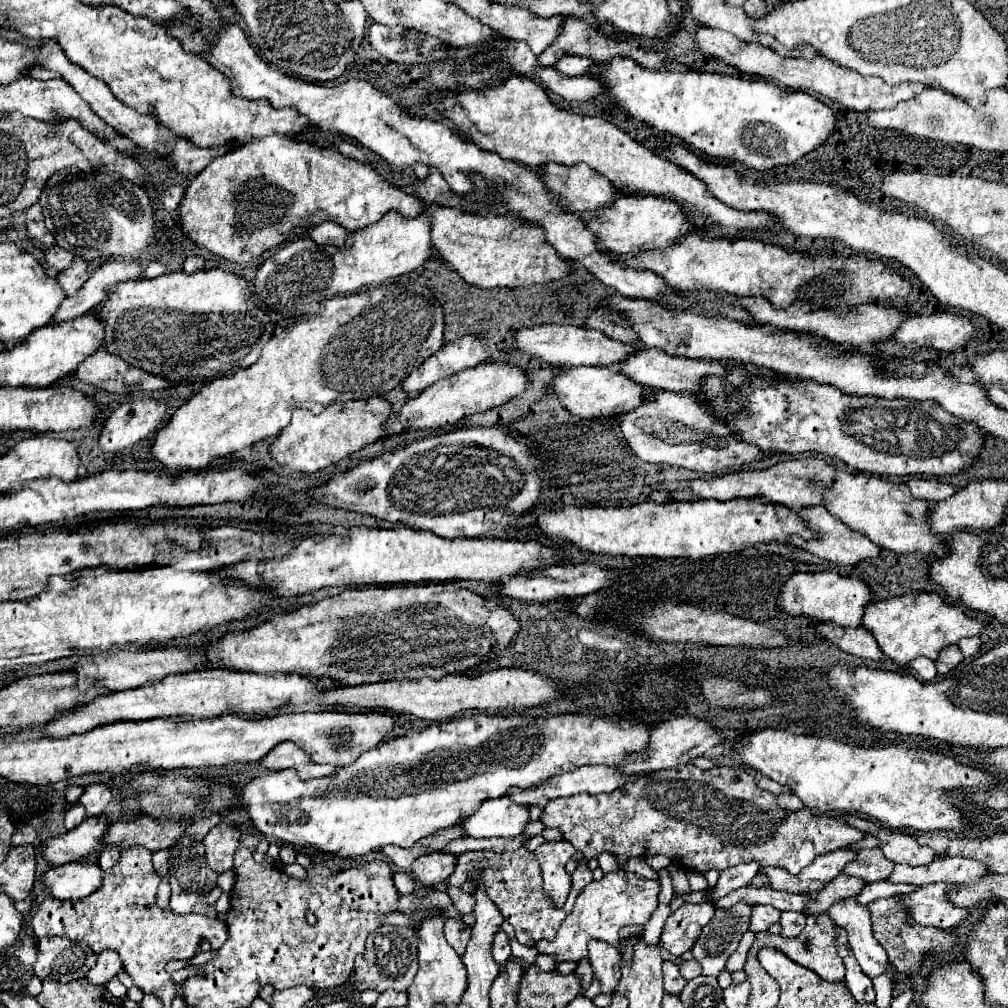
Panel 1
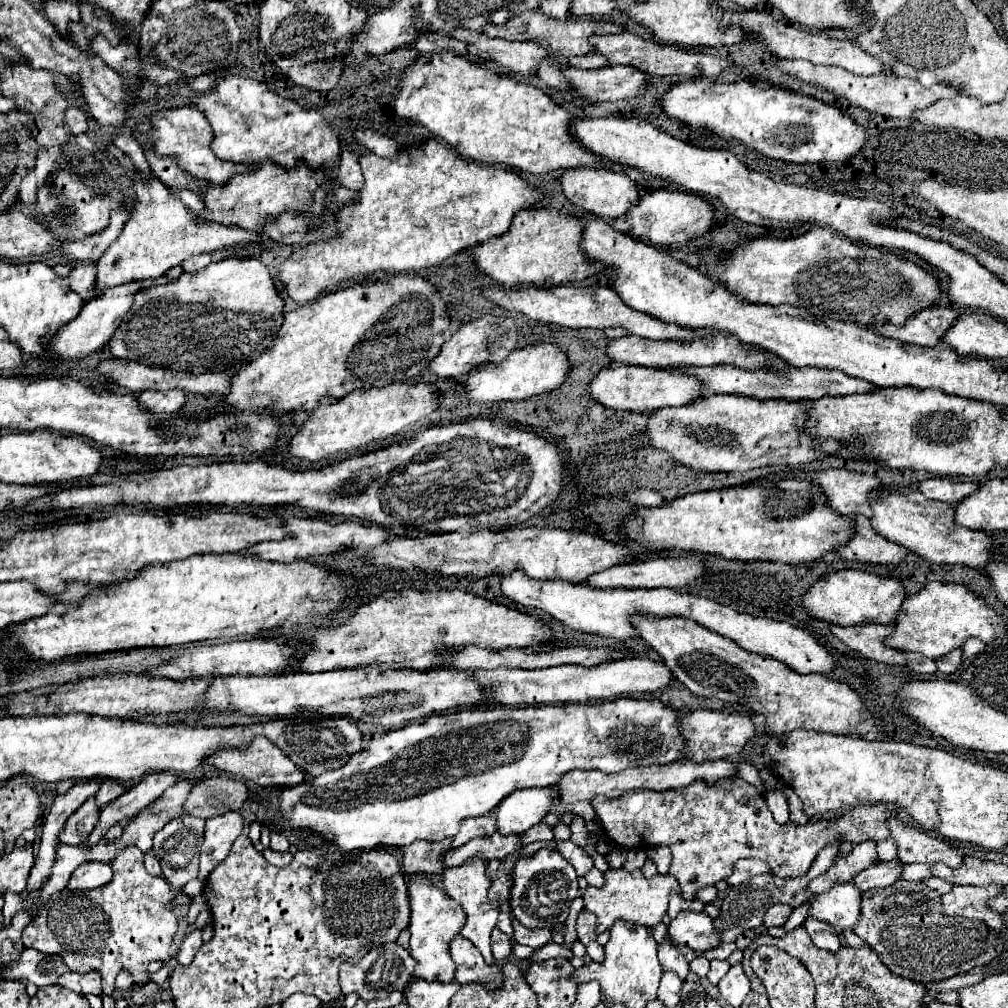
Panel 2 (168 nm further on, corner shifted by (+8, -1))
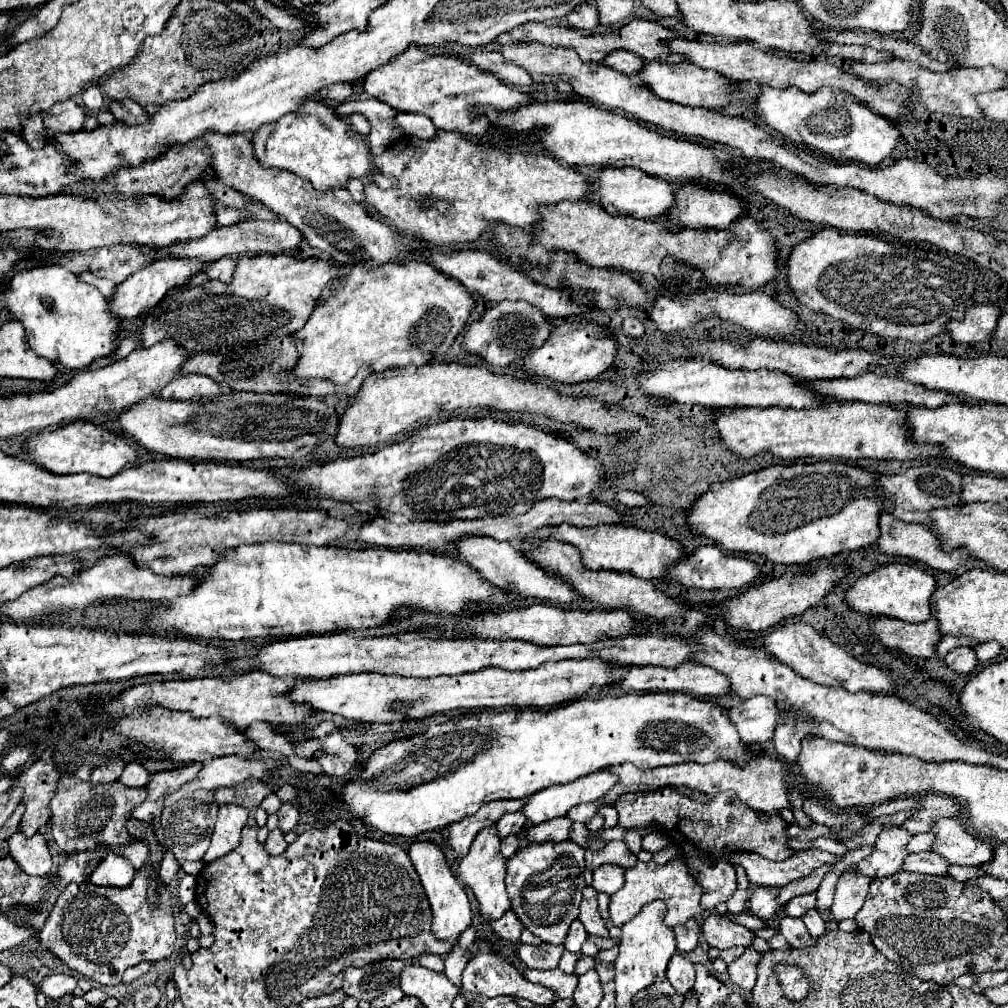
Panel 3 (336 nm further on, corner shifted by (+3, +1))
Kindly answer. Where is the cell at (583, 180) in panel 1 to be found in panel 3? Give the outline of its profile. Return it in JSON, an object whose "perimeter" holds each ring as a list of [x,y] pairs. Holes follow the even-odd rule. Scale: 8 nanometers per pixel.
{"perimeter":[[[605,168],[601,176],[595,180],[595,190],[599,194],[603,208],[609,214],[651,218],[651,216],[661,216],[675,206],[675,190],[669,182],[633,168]]]}

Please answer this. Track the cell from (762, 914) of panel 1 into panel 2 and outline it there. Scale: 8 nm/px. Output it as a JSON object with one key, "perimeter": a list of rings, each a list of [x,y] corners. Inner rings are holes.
{"perimeter":[[[774,904],[772,908],[768,908],[768,912],[764,914],[764,926],[770,928],[770,926],[782,926],[788,918],[788,914],[792,912],[792,906],[786,906],[786,904]]]}

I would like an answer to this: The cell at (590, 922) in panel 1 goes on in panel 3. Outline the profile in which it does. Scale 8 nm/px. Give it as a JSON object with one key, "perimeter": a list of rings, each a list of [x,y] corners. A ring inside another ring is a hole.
{"perimeter":[[[679,856],[663,866],[655,864],[653,860],[651,862],[639,862],[635,868],[627,868],[625,870],[625,886],[615,892],[611,896],[611,908],[609,908],[609,914],[611,914],[611,922],[617,924],[617,926],[623,926],[623,922],[631,920],[639,908],[647,902],[653,902],[653,900],[663,900],[667,904],[667,926],[677,926],[677,924],[683,924],[685,920],[689,918],[697,918],[697,916],[703,916],[703,906],[701,906],[701,886],[699,882],[695,880],[695,876],[691,874],[691,870],[687,868],[685,860]]]}

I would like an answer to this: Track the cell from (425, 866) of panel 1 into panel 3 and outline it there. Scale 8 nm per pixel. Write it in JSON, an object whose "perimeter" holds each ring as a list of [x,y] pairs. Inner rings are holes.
{"perimeter":[[[567,816],[547,820],[543,824],[535,824],[527,830],[527,842],[543,842],[543,840],[563,842],[563,840],[569,840],[571,826],[573,826],[573,822]]]}

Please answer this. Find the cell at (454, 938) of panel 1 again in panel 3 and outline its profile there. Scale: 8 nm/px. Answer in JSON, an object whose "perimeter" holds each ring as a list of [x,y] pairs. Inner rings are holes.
{"perimeter":[[[479,952],[479,956],[475,956],[475,960],[469,960],[463,972],[463,990],[465,992],[475,992],[481,996],[521,996],[537,1006],[551,1006],[557,1002],[557,996],[553,990],[539,986],[539,984],[531,984],[523,978],[523,974],[511,966],[503,956],[493,954],[493,952]]]}

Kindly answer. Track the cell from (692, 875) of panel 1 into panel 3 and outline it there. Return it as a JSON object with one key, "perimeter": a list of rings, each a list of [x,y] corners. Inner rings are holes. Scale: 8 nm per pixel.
{"perimeter":[[[737,890],[737,892],[729,898],[727,908],[729,908],[733,914],[741,914],[741,912],[745,912],[747,902],[749,902],[749,896],[751,896],[749,890]]]}

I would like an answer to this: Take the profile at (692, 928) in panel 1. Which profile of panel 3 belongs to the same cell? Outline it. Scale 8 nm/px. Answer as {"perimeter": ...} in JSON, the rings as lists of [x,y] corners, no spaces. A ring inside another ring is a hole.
{"perimeter":[[[711,914],[703,920],[703,938],[707,940],[707,944],[711,948],[731,948],[731,946],[751,946],[753,940],[755,940],[755,932],[753,930],[747,930],[745,926],[741,924],[735,924],[731,920],[727,920],[725,916],[717,916],[717,914]]]}

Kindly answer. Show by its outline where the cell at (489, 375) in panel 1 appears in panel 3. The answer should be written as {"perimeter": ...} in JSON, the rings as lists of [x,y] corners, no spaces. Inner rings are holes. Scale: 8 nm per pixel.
{"perimeter":[[[573,320],[553,328],[549,340],[541,348],[537,348],[537,352],[531,352],[531,356],[525,358],[523,368],[531,376],[547,378],[551,382],[555,380],[563,384],[577,384],[583,380],[593,380],[605,370],[609,370],[615,358],[617,358],[617,342],[605,328],[601,328],[597,322],[591,320]]]}

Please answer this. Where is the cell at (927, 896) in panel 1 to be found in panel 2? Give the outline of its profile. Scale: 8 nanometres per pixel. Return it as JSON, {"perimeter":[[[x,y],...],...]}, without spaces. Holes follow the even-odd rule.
{"perimeter":[[[952,886],[948,894],[942,896],[942,914],[962,916],[968,920],[980,920],[990,930],[1000,930],[1004,920],[998,912],[986,906],[988,898],[996,896],[1002,886]]]}

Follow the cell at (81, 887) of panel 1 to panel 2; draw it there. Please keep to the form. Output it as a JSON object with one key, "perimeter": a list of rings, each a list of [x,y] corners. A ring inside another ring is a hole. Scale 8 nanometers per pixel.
{"perimeter":[[[84,862],[84,866],[78,866],[72,872],[72,878],[68,882],[68,890],[90,890],[100,888],[102,884],[110,882],[112,870],[108,864],[98,862]]]}

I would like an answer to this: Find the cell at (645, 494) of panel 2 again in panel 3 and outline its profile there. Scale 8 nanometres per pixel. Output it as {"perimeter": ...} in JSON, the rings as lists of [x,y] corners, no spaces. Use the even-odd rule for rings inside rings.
{"perimeter":[[[619,490],[617,500],[619,500],[623,506],[627,506],[627,508],[635,508],[635,506],[645,506],[645,504],[649,504],[649,500],[645,500],[645,496],[639,496],[637,492],[631,492],[631,490]]]}

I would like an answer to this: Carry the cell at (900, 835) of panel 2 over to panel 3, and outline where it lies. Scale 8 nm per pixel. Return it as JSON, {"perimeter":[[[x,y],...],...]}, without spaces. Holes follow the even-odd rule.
{"perimeter":[[[947,818],[935,822],[931,834],[935,834],[933,852],[939,852],[951,864],[979,866],[991,862],[993,858],[995,850],[993,842],[969,832],[959,818]]]}

